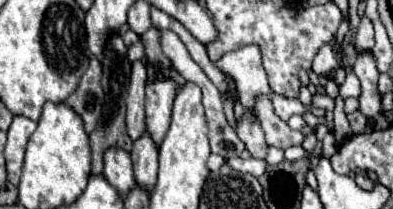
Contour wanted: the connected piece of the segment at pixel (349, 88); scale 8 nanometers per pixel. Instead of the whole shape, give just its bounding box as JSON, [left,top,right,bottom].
[339,74,361,98]

